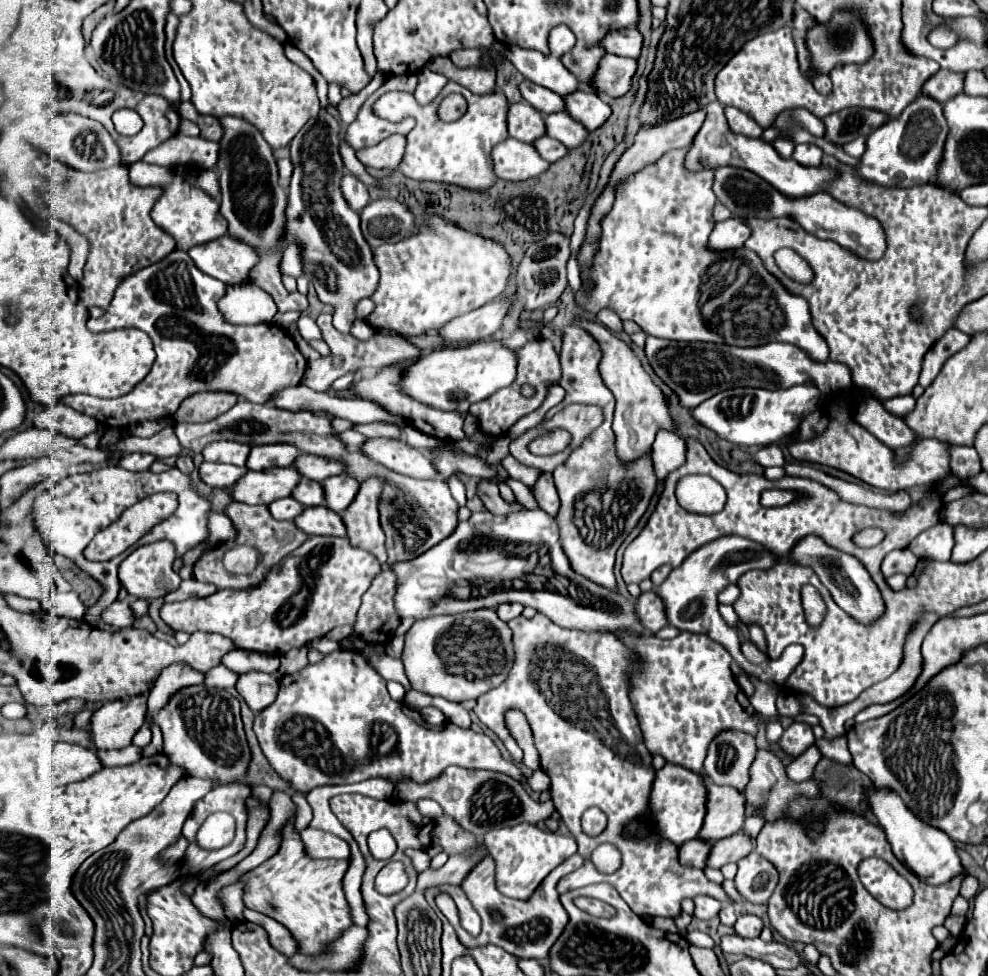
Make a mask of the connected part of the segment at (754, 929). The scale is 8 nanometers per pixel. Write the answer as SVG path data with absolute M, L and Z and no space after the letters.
M741 914L735 922L735 932L741 938L757 938L761 934L761 930L763 930L763 924L753 914Z

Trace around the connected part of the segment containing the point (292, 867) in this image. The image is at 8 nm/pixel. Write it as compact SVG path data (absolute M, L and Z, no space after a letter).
M295 818L285 824L281 832L281 848L265 864L249 870L239 878L243 884L243 902L279 924L283 924L297 942L297 952L319 956L335 942L349 926L353 926L349 904L345 900L341 880L347 872L349 860L313 860L305 854L299 832L295 832Z

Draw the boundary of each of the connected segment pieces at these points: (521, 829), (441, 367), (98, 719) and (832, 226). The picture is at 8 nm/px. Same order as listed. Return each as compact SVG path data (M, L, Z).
M517 824L511 828L495 828L483 836L489 854L495 860L495 884L503 896L525 900L529 898L541 880L571 854L577 852L577 842L571 836L541 830L533 824Z
M483 342L461 350L439 350L423 354L419 360L407 366L401 374L399 388L403 394L433 408L467 412L473 402L485 400L499 388L509 386L515 380L515 366L515 352L505 348L501 342Z
M145 696L129 698L125 702L107 702L91 716L89 736L93 748L119 750L127 748L135 732L145 724Z
M717 168L715 170L715 182L713 192L721 204L725 204L733 216L741 218L793 218L797 224L801 224L809 234L825 240L835 240L843 248L853 250L857 256L867 260L877 260L885 252L885 234L881 224L865 216L863 212L849 208L829 194L813 194L805 198L787 198L781 192L777 192L769 182L761 180L757 174L743 170L743 168Z

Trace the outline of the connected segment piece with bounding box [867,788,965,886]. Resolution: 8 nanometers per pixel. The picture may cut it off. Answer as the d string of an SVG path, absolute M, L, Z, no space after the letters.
M873 788L867 792L867 796L869 796L869 806L871 806L873 814L877 816L879 824L883 826L883 830L887 834L893 854L899 860L903 858L907 868L913 874L917 874L923 882L927 882L931 886L939 886L939 884L953 880L955 876L965 874L965 868L963 868L961 858L957 854L957 848L943 830L933 828L933 826L921 822L917 816L913 816L913 812L909 812L905 802L895 792Z

